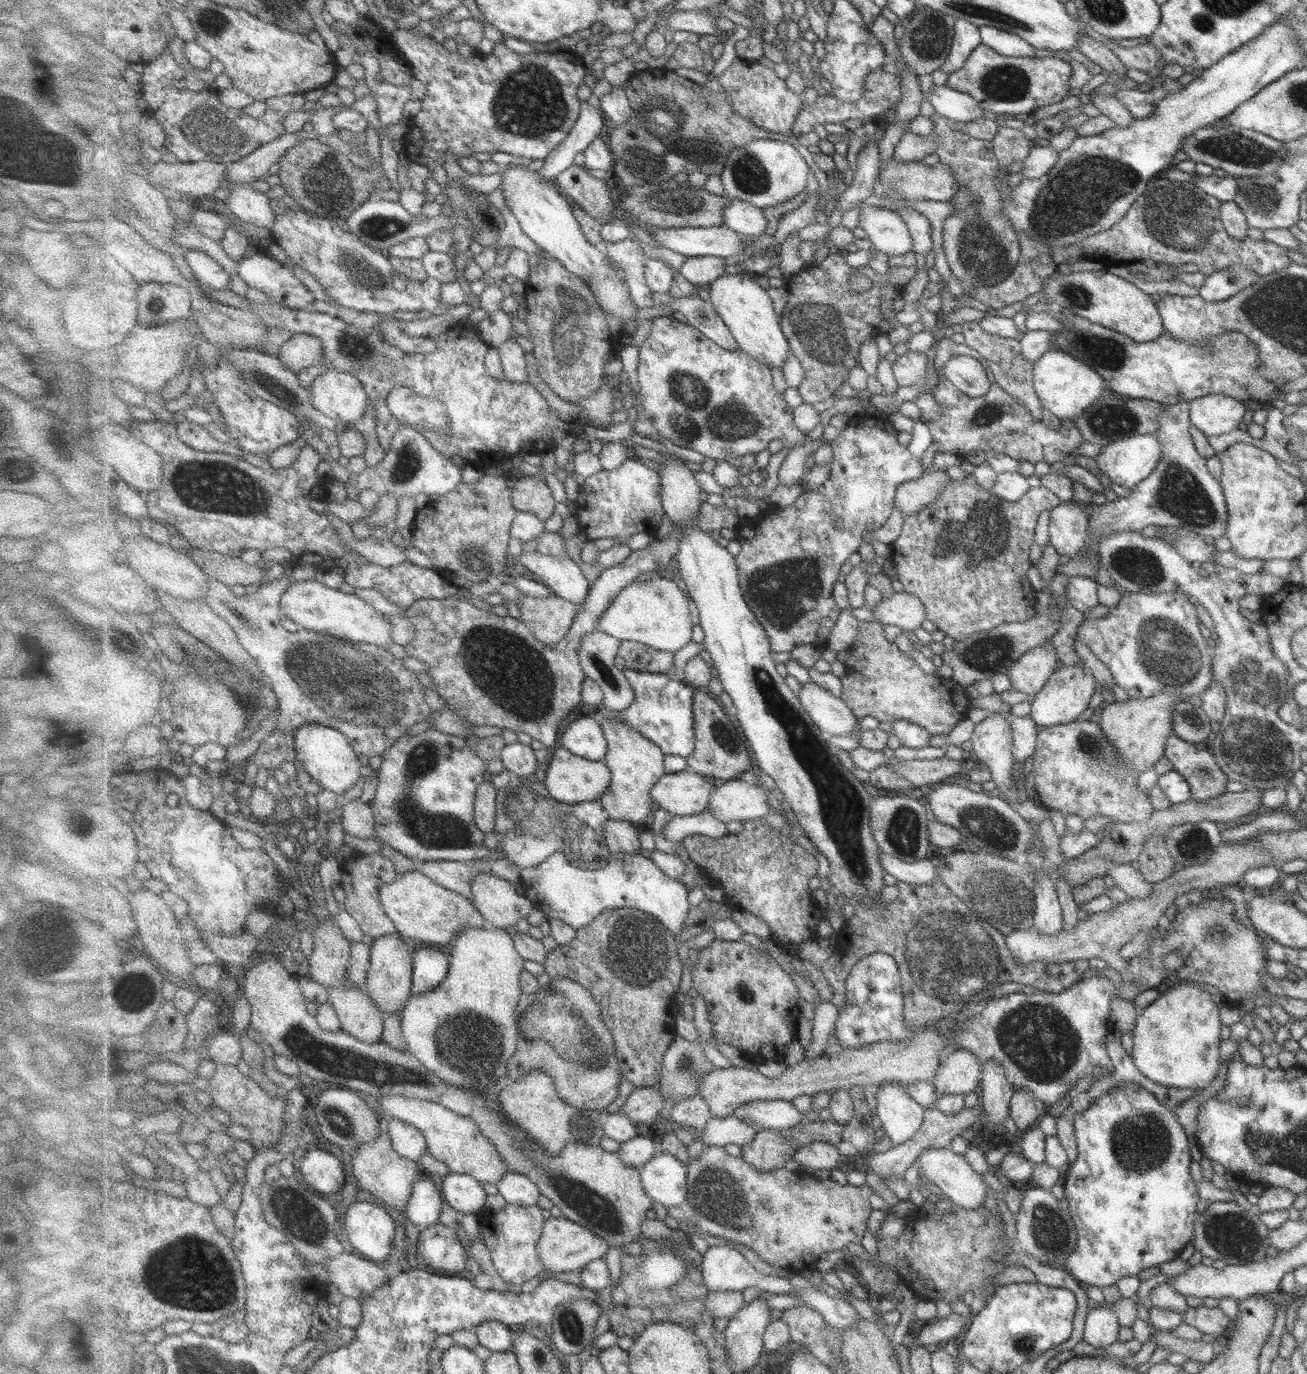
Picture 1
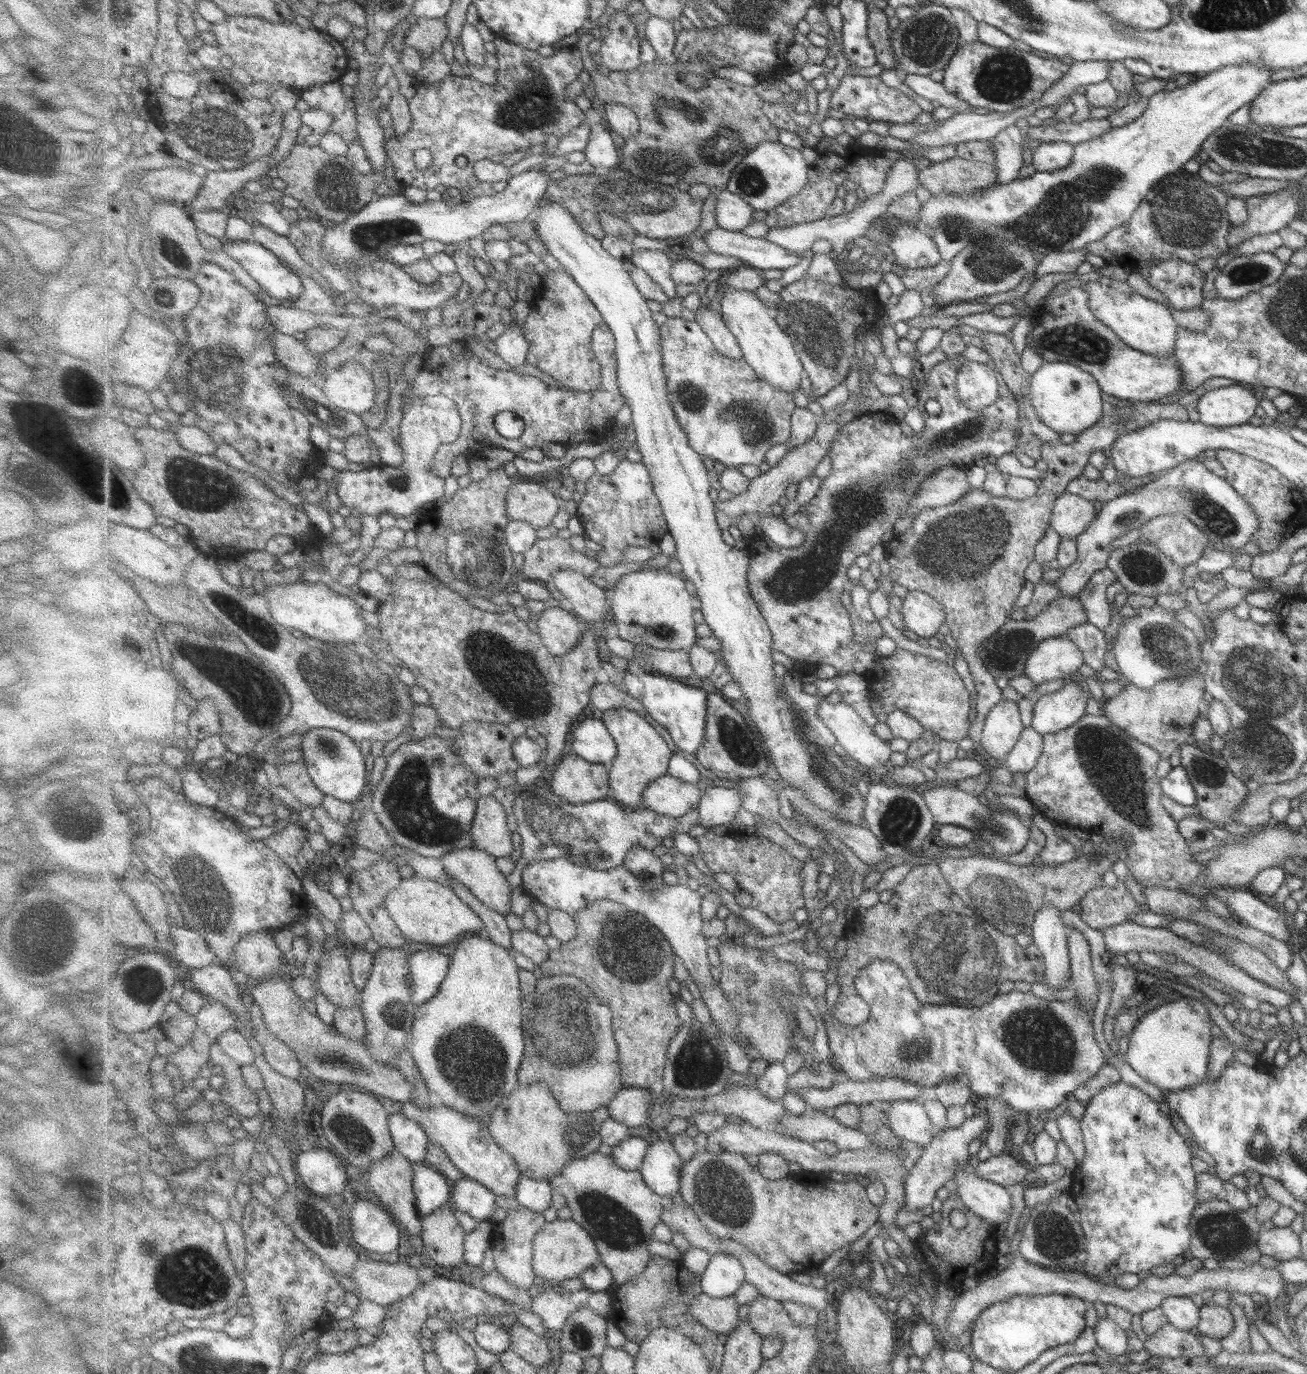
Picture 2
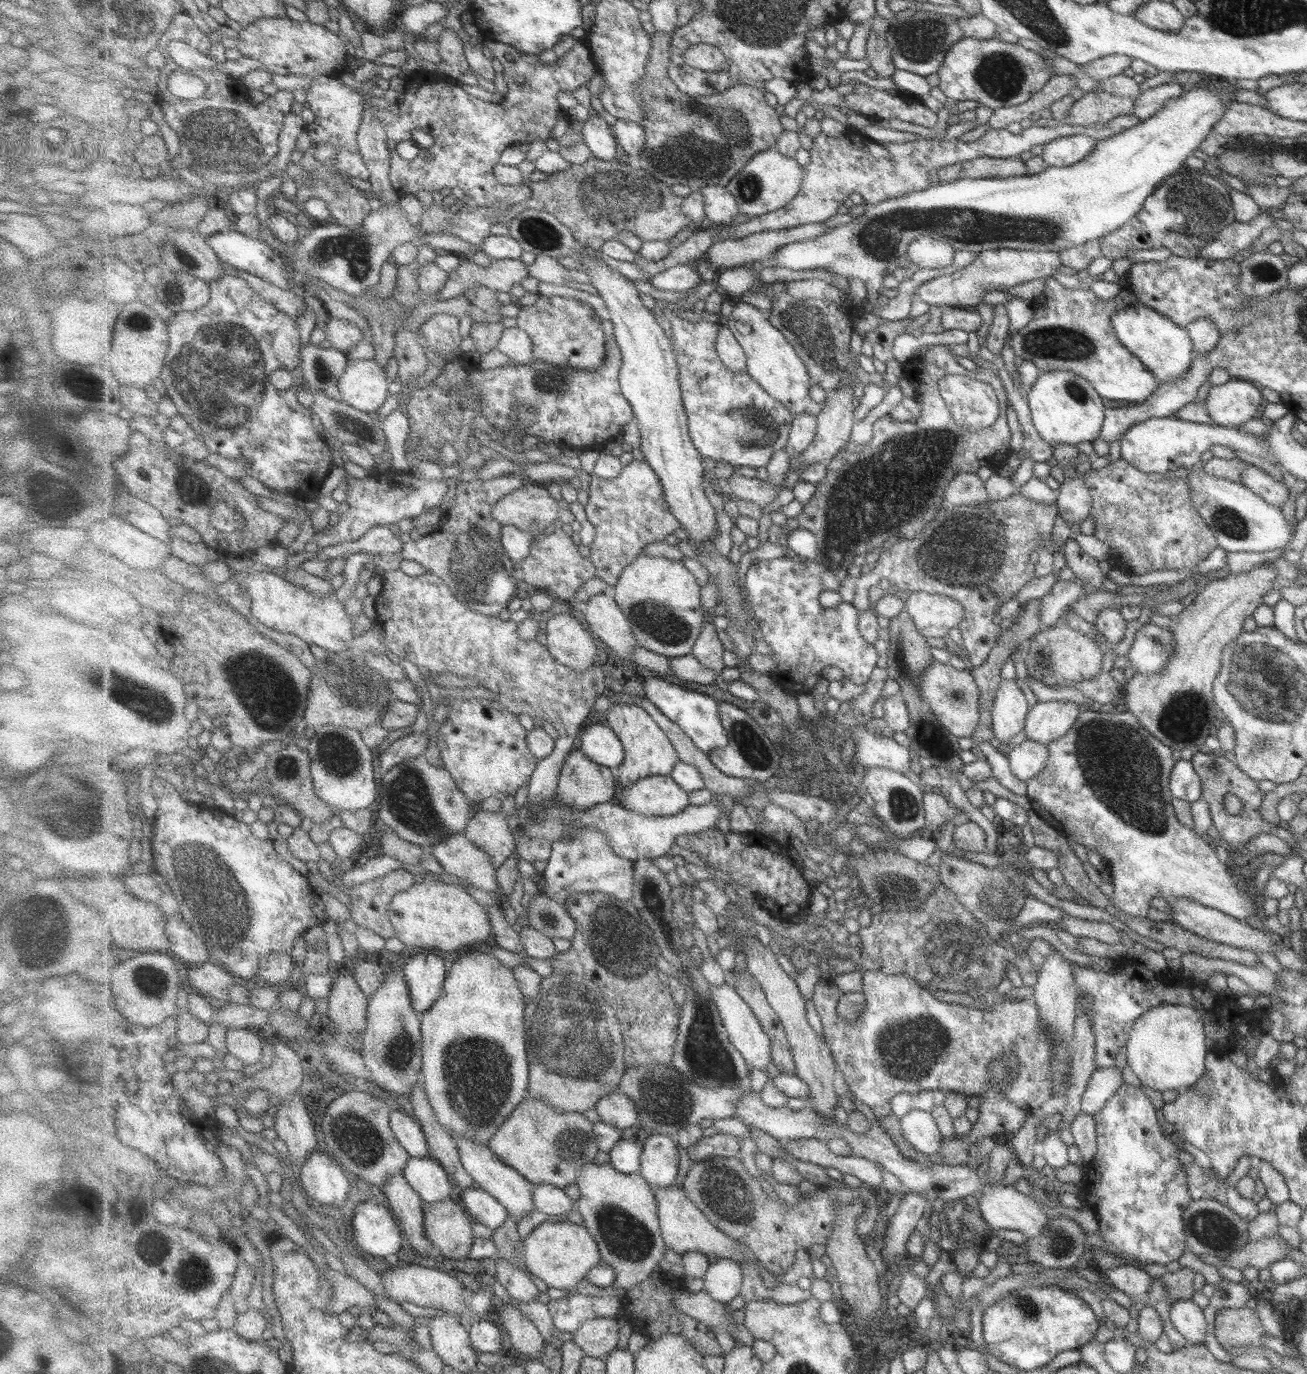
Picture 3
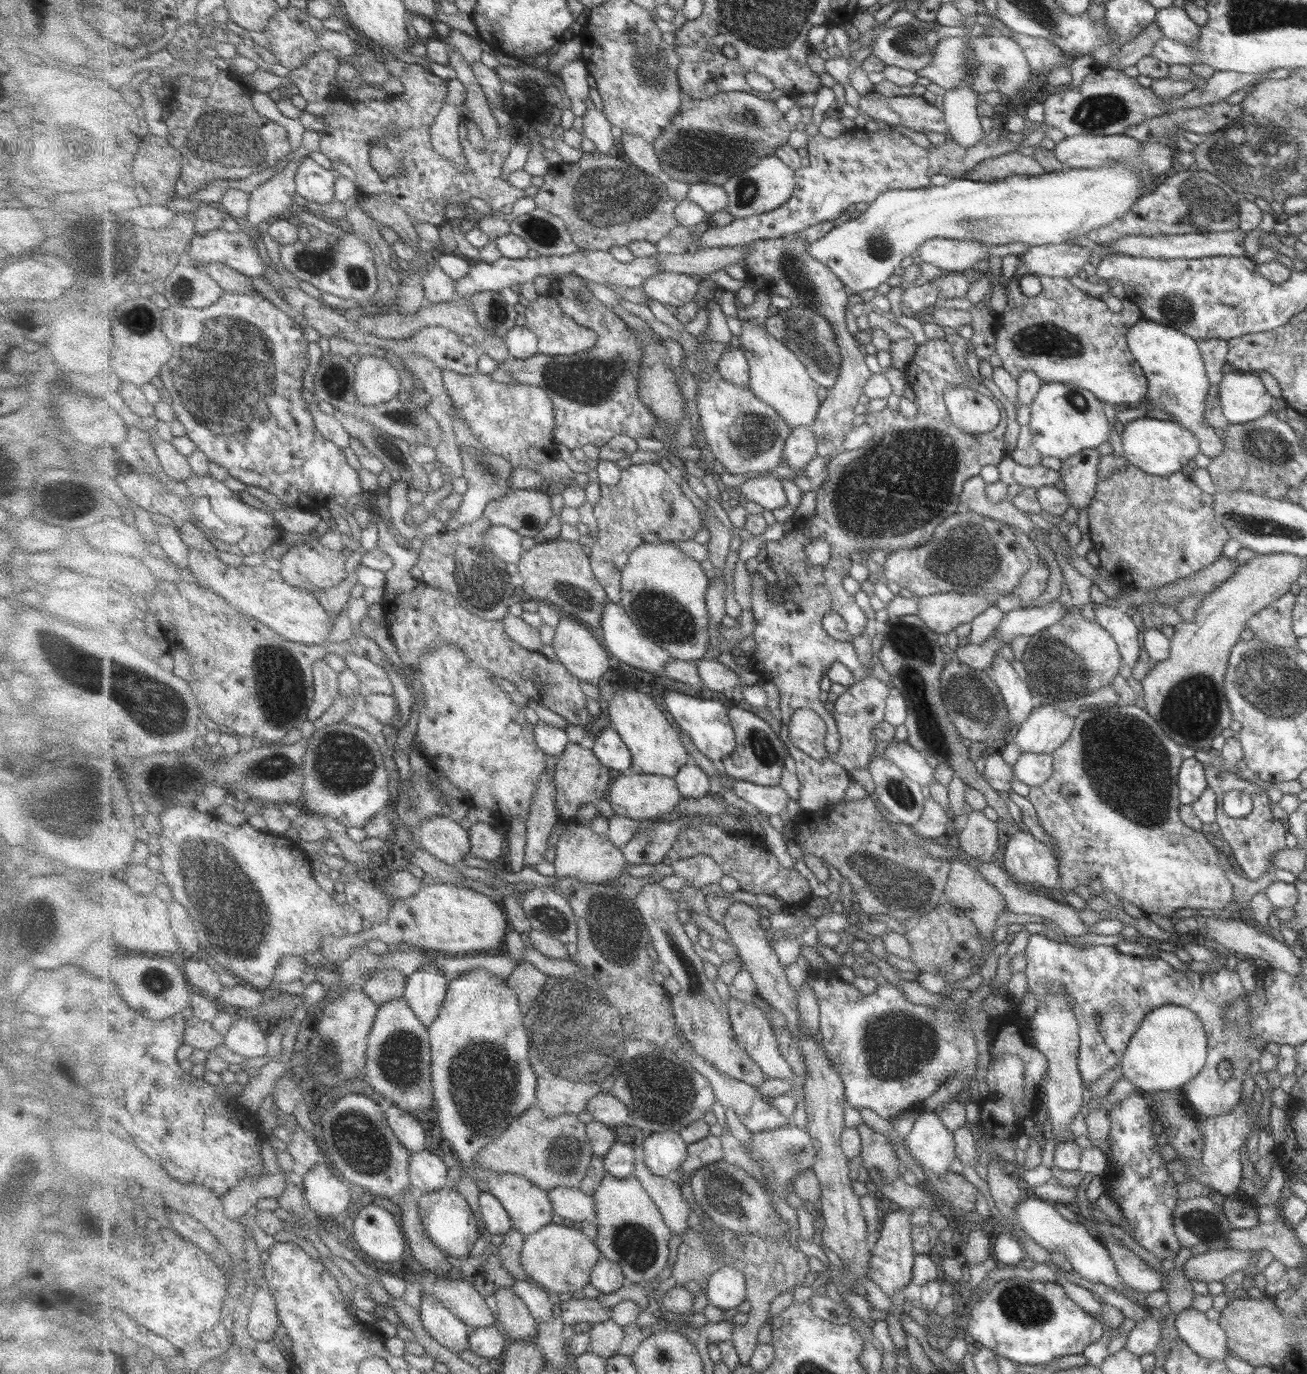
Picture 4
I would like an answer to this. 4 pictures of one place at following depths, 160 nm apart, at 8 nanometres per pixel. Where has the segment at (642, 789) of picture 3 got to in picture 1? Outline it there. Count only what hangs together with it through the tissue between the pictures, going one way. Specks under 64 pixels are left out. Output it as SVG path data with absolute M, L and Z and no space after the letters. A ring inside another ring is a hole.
M691 770L668 772L653 787L652 798L656 808L662 808L671 816L694 816L708 810L717 782Z

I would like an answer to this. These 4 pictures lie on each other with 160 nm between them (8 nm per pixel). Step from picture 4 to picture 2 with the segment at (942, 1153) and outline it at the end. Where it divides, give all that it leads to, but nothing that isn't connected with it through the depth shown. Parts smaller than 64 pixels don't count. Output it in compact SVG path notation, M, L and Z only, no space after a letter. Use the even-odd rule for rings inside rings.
M896 1101L888 1115L893 1132L903 1141L915 1142L922 1150L937 1136L938 1129L922 1101Z

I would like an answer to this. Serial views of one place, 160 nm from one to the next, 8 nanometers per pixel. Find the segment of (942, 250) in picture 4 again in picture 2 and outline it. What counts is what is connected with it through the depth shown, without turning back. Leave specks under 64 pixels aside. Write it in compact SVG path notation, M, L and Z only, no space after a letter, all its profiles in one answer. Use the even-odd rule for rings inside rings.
M907 223L896 226L890 248L893 252L891 260L905 268L929 268L942 260L934 239Z

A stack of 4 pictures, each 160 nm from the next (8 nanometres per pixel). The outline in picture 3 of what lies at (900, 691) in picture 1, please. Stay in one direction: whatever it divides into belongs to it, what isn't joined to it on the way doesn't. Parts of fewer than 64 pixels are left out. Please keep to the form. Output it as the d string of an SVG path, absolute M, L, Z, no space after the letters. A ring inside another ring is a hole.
M934 660L920 678L920 691L924 701L931 707L944 727L959 738L972 738L982 718L982 691L970 669L957 670L949 663Z

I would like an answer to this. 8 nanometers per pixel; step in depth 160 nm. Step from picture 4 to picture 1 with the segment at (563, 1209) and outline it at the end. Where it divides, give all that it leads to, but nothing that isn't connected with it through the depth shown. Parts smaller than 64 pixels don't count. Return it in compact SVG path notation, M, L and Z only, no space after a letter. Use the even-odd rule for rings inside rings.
M511 1172L498 1182L497 1189L507 1203L515 1206L535 1206L542 1194L527 1175Z

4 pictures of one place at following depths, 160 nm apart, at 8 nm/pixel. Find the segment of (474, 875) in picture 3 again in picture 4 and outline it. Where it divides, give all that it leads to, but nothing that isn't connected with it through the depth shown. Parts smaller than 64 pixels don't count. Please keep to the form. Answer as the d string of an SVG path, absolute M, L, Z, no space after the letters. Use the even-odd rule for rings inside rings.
M429 818L418 828L419 847L441 862L462 868L464 856L471 856L471 838L461 824L445 818Z

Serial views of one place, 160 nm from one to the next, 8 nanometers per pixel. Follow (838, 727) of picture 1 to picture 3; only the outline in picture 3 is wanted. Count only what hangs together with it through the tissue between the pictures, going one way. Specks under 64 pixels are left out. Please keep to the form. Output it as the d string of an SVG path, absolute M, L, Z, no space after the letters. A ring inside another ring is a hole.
M858 724L858 726L854 728L854 732L851 732L849 736L851 739L854 739L856 744L855 754L852 760L859 762L865 769L881 767L902 773L911 770L911 764L913 764L913 760L911 760L911 748L900 745L894 737L871 734L866 729L866 724Z

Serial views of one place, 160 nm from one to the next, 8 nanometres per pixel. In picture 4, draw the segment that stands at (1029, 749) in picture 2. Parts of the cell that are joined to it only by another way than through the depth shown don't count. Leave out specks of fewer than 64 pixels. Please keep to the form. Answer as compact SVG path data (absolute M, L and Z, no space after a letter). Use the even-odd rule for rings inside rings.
M1021 752L1012 771L1014 778L1027 786L1042 785L1053 772L1053 755Z

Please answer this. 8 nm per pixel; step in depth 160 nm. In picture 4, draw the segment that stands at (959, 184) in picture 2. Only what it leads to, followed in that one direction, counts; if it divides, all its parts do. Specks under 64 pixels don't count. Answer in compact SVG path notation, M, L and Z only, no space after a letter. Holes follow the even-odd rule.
M1015 150L979 163L960 178L989 182L1011 175L1035 176L1045 172L1046 170L1033 157L1021 155Z

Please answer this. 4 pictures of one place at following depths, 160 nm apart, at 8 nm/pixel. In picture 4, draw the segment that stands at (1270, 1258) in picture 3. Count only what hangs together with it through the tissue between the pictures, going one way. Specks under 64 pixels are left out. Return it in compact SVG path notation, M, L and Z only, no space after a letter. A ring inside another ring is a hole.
M1211 1248L1202 1254L1191 1255L1180 1269L1187 1281L1221 1282L1230 1274L1247 1268L1248 1260L1258 1256L1257 1251Z

